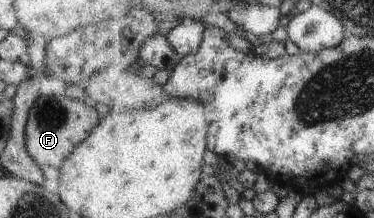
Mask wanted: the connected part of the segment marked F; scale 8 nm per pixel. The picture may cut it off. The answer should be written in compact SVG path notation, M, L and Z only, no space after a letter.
M38 95L26 115L24 151L40 169L44 166L58 169L74 147L90 134L90 129L98 123L101 114L102 110L88 101L60 95Z

